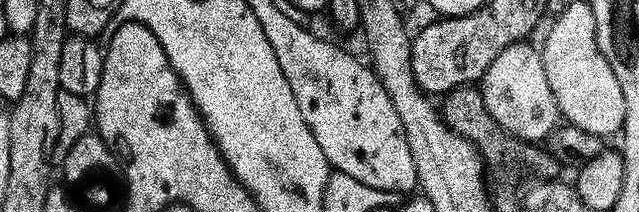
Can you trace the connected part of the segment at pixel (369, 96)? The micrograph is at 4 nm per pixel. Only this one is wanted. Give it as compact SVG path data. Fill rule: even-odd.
M350 52L348 59L326 59L324 71L312 71L312 87L308 87L308 95L312 95L312 99L308 99L308 107L312 107L312 111L301 111L302 119L314 133L315 141L333 170L347 173L374 189L398 193L413 192L417 186L416 166L402 121L395 112L391 92L382 85L371 66L365 62L363 64L359 59Z

